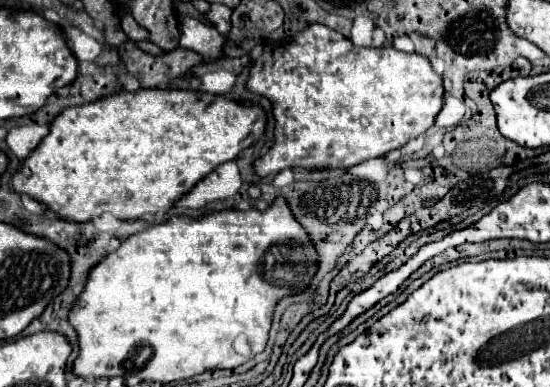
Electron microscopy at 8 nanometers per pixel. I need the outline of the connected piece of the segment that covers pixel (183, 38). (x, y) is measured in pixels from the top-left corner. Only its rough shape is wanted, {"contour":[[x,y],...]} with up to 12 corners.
{"contour":[[184,17],[180,45],[204,59],[220,59],[224,37],[210,25]]}

